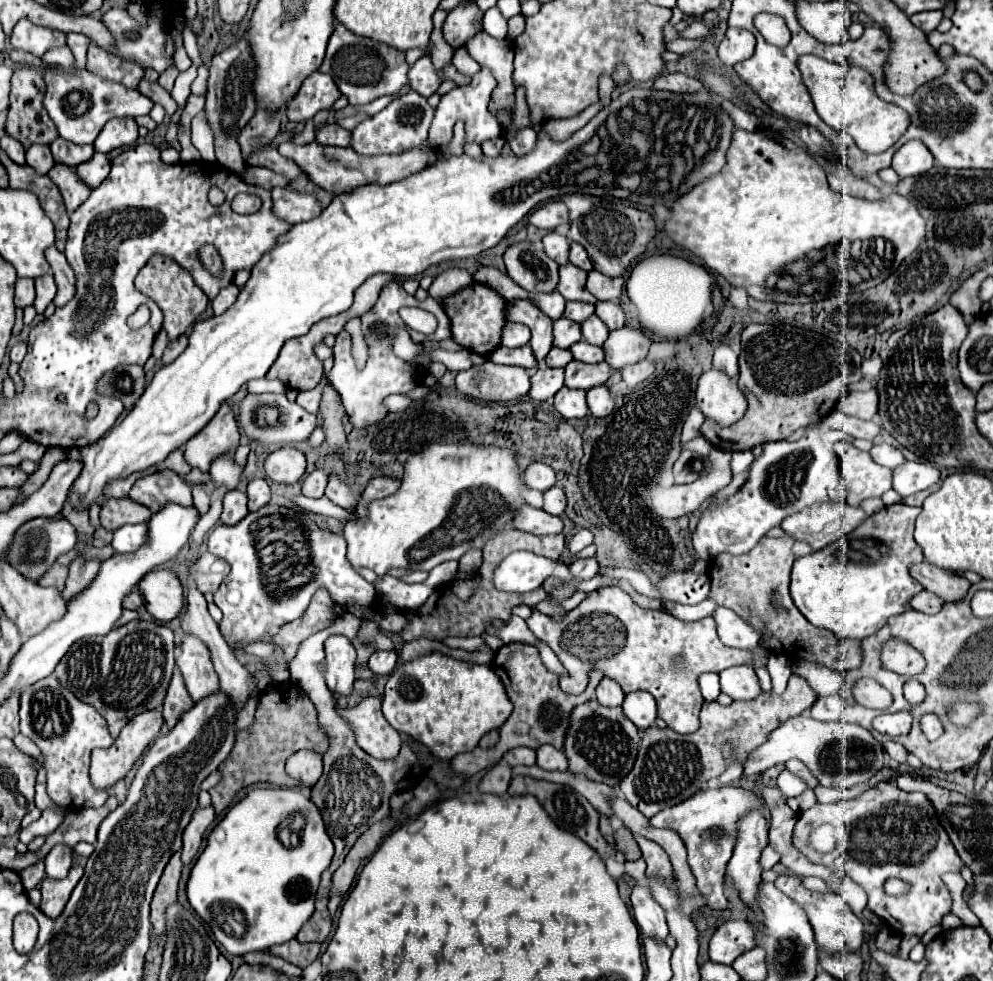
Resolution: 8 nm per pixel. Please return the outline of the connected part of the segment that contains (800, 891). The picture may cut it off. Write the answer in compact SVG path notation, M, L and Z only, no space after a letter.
M778 876L778 880L774 882L778 890L782 890L786 896L790 896L792 900L796 900L808 914L808 920L812 924L812 930L814 930L814 936L816 936L816 944L820 950L824 952L856 952L860 950L862 942L864 942L864 932L862 932L862 922L860 918L850 910L850 906L834 892L826 892L826 894L820 894L820 892L812 892L812 890L806 890L802 884L800 884L800 878L798 876Z

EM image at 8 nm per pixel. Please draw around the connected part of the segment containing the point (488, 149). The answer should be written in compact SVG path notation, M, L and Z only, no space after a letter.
M498 136L498 138L492 138L492 140L484 140L480 146L482 146L482 152L484 152L486 156L496 158L496 156L500 154L504 142L506 142L506 138L504 138L504 136Z

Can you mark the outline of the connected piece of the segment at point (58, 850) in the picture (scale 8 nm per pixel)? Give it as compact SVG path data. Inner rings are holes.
M56 844L48 856L44 858L44 864L46 864L46 874L50 878L66 878L70 868L72 868L72 858L74 858L74 852L70 846L66 844Z

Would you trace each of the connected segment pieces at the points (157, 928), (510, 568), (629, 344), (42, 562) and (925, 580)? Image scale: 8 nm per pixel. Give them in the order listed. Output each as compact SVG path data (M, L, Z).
M176 852L170 862L164 868L164 874L158 882L158 888L154 892L152 898L152 912L150 912L150 920L152 920L152 934L154 936L162 936L166 932L166 908L172 906L176 902L176 890L178 890L178 880L180 880L180 870L182 870L182 852Z
M512 552L502 560L502 564L498 564L494 584L504 592L532 592L542 586L548 576L556 576L562 582L575 580L562 562L546 560L532 552Z
M624 326L624 328L612 330L602 348L606 354L606 362L614 370L620 370L626 364L636 364L642 358L646 358L650 344L652 340L642 330Z
M61 514L58 518L36 518L26 522L16 532L14 544L10 546L10 552L8 552L8 562L14 568L18 568L18 572L22 572L26 578L38 580L38 576L42 576L60 554L70 552L74 544L76 544L76 530Z
M920 562L920 564L912 564L910 566L910 574L930 592L938 594L942 600L946 602L956 602L962 600L962 596L966 596L970 582L950 570L942 570L930 562Z

